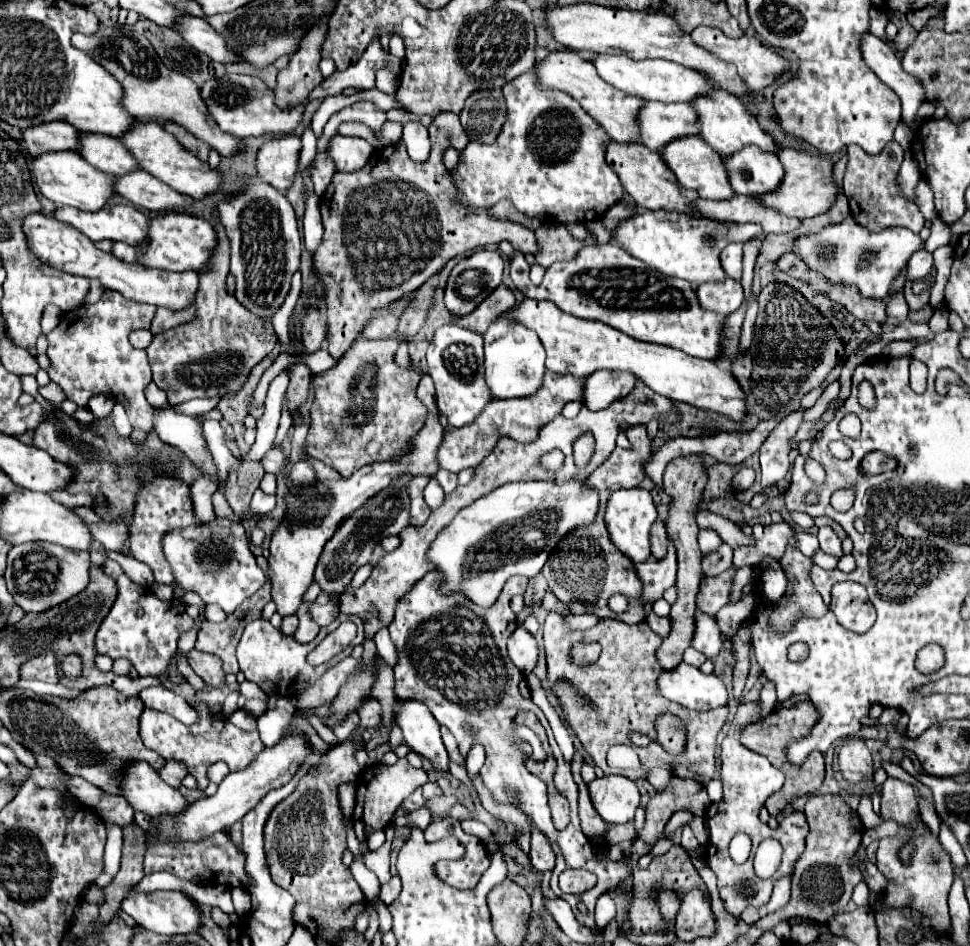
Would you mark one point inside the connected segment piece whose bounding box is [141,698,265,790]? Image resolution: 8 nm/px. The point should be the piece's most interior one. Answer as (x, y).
(211, 739)

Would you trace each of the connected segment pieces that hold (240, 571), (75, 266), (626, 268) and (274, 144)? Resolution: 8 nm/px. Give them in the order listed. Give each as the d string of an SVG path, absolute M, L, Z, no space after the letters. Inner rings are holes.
M215 518L209 524L201 524L201 528L183 528L169 532L163 538L163 552L173 568L175 582L179 586L197 592L203 602L219 604L227 614L233 612L253 592L257 592L267 580L265 572L257 566L255 556L249 550L249 536L239 522L233 524ZM231 526L235 526L235 552L225 544L225 538L231 538Z
M31 214L29 218L25 218L23 228L25 228L27 240L29 240L29 248L35 252L35 256L41 262L45 262L61 272L85 276L89 280L93 280L93 278L101 280L101 284L105 284L105 288L117 290L129 300L163 306L163 308L169 308L175 312L189 308L195 300L195 294L199 288L199 276L195 272L165 272L159 268L147 268L137 262L133 262L133 264L123 262L109 252L97 250L95 244L87 236L81 236L81 232L77 232L75 228L69 228L67 224L61 224L53 216Z
M587 242L577 260L551 264L539 286L531 284L529 264L521 252L515 252L515 258L511 260L511 280L523 296L549 300L575 318L599 320L635 340L671 346L689 352L689 356L695 358L721 358L725 316L705 312L699 306L693 284L649 268L641 260L629 256L617 242L603 246Z
M297 136L267 140L257 154L259 176L279 192L289 190L297 174L301 148L301 138Z

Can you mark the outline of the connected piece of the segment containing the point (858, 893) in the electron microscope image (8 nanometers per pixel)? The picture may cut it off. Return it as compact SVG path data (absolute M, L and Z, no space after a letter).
M859 882L853 890L853 902L857 906L867 906L869 904L869 888L863 886L863 882Z

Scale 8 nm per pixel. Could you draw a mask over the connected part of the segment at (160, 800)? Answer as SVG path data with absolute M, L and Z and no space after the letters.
M145 762L131 764L121 776L123 796L135 810L145 812L149 818L159 818L163 814L177 816L189 802L181 796L177 788L169 788L161 776L149 768Z

